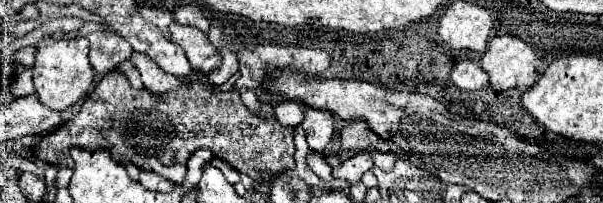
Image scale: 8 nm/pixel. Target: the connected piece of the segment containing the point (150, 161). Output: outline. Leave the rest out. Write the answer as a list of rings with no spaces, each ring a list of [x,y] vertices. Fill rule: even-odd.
[[[109,71],[91,91],[91,95],[85,99],[85,103],[79,109],[79,115],[73,117],[69,123],[63,123],[55,133],[49,133],[33,147],[33,155],[37,155],[37,161],[45,165],[55,167],[67,167],[71,165],[69,147],[79,147],[87,151],[105,149],[111,153],[115,163],[133,163],[141,171],[153,171],[171,183],[183,183],[187,175],[187,161],[189,157],[201,149],[209,147],[215,155],[221,155],[225,163],[229,163],[239,173],[249,175],[255,181],[273,181],[285,171],[295,169],[295,143],[293,143],[293,127],[281,127],[277,119],[263,119],[257,113],[251,113],[241,97],[239,91],[227,91],[227,93],[209,93],[199,81],[195,83],[181,83],[177,89],[171,89],[167,93],[151,93],[145,87],[133,89],[127,75],[123,71]]]

